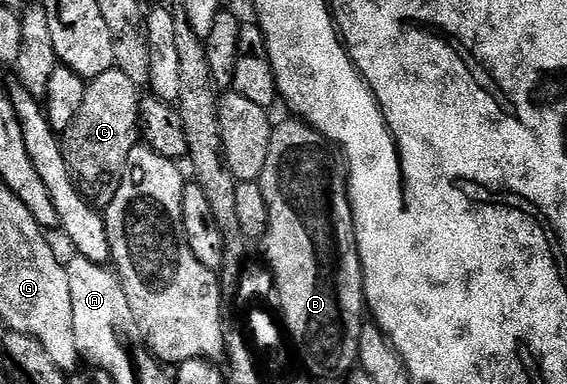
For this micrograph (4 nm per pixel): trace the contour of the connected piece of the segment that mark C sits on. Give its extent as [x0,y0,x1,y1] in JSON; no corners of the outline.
[60,67,141,210]

